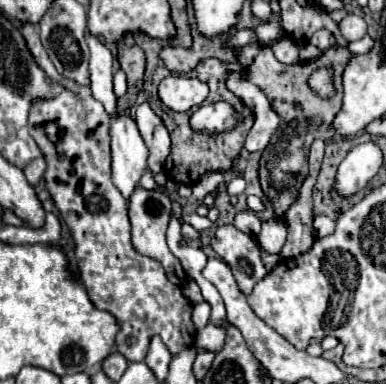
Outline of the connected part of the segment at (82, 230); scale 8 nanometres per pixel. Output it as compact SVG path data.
M22 22L20 34L24 36L36 64L44 68L48 80L64 88L60 96L32 100L28 114L30 136L46 158L48 168L44 172L44 184L70 230L72 258L78 266L80 280L96 308L108 310L122 326L116 336L118 352L130 362L140 362L144 360L154 334L160 334L172 354L192 346L196 330L190 318L190 300L184 298L182 290L166 278L158 260L136 252L130 242L128 202L120 196L120 190L110 178L108 114L102 104L94 100L88 86L76 84L76 80L68 80L56 72L50 56L40 44L38 24Z

